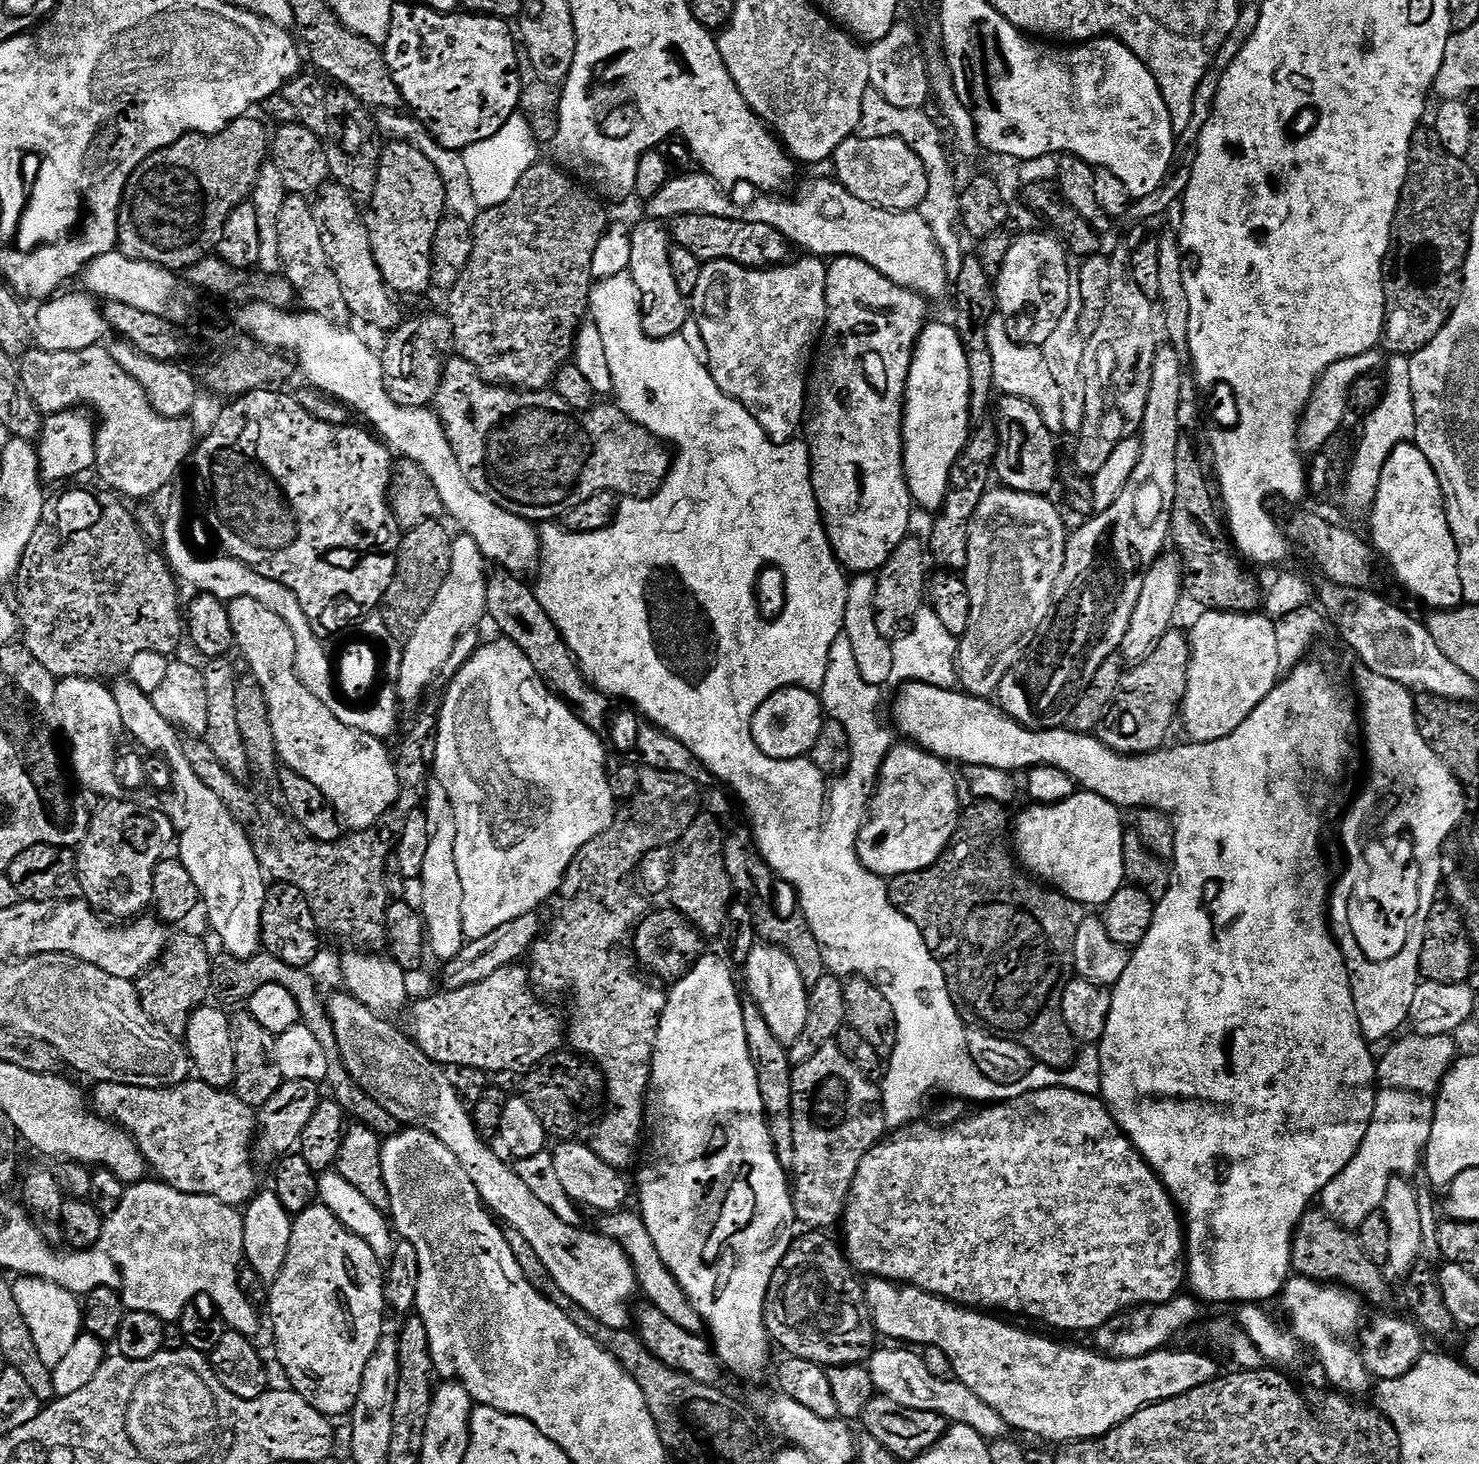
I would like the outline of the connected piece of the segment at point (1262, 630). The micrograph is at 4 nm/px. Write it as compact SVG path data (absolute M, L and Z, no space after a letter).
M1204 610L1192 624L1190 643L1192 657L1188 663L1188 685L1182 705L1182 724L1188 731L1187 739L1197 744L1214 742L1226 738L1274 690L1282 676L1278 662L1277 621L1256 612L1213 612Z

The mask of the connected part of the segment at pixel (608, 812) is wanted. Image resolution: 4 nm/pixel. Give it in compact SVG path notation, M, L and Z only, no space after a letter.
M505 638L497 639L493 644L485 643L477 648L467 660L459 665L460 669L457 670L456 677L448 684L448 693L443 693L437 730L437 756L434 772L441 784L448 788L457 822L454 855L463 887L462 930L465 941L483 938L492 930L498 929L498 926L521 918L524 914L535 912L540 908L539 904L546 903L548 899L551 901L559 893L560 883L564 881L566 870L574 862L578 850L582 850L586 842L605 835L609 831L607 828L613 827L618 815L618 807L616 808L618 796L612 790L610 764L604 761L605 741L588 729L572 708L551 691L518 646Z

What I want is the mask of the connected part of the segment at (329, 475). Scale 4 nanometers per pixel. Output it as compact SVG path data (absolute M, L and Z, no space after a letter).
M261 390L248 392L242 397L233 399L225 407L218 424L208 436L199 441L194 452L196 472L204 483L204 496L208 499L208 512L216 516L212 520L212 528L216 531L221 546L225 548L223 551L229 557L257 569L262 578L270 578L286 586L286 590L290 590L294 598L298 598L302 606L302 614L306 614L313 628L324 634L325 632L340 632L347 624L354 623L363 612L364 616L379 609L380 600L386 594L396 573L395 551L372 552L372 540L386 535L388 524L393 523L392 509L388 503L388 489L392 486L394 453L379 436L373 434L367 427L364 428L351 428L348 422L327 424L324 421L318 421L298 404L295 395L283 396L280 390Z

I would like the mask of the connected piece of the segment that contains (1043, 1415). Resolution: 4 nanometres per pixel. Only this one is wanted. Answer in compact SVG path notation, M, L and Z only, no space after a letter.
M872 1278L867 1281L864 1293L868 1299L868 1309L872 1324L885 1341L899 1342L904 1346L919 1346L921 1349L937 1348L950 1358L952 1375L966 1385L986 1406L994 1406L998 1414L1008 1423L1009 1429L1029 1432L1044 1440L1053 1440L1056 1446L1077 1440L1092 1440L1095 1436L1105 1436L1110 1430L1126 1423L1138 1410L1148 1404L1157 1404L1170 1398L1178 1398L1198 1386L1206 1386L1221 1375L1222 1369L1208 1356L1200 1352L1172 1352L1161 1350L1138 1358L1117 1360L1099 1351L1075 1348L1072 1344L1059 1344L1048 1336L1015 1328L995 1320L995 1315L973 1310L965 1305L945 1300L916 1288L913 1284L903 1286L894 1280Z

